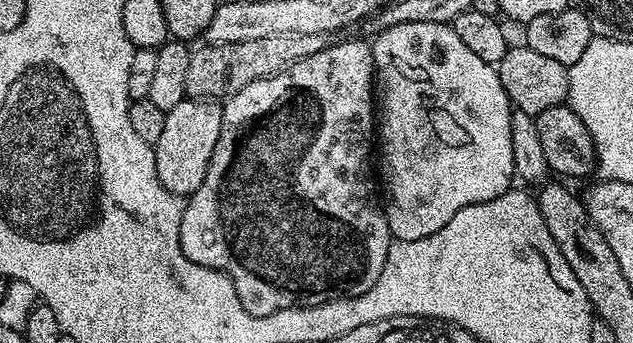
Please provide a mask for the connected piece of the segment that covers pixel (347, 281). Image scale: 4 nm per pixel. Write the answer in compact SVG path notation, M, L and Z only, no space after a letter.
M343 40L340 44L335 44L335 42L328 43L325 50L313 54L301 62L293 62L288 68L281 70L277 74L267 76L257 82L249 82L249 86L237 90L237 94L228 96L222 101L223 117L221 118L221 134L217 137L217 146L213 146L213 158L209 158L209 170L205 170L205 182L201 182L201 186L197 186L197 190L193 195L186 197L183 205L183 217L181 218L181 250L185 254L185 258L189 258L194 264L200 264L206 268L212 268L218 272L225 273L237 290L237 298L241 298L241 306L245 306L245 310L249 310L249 314L264 316L265 314L273 314L277 310L321 306L330 300L342 300L348 296L360 296L361 294L365 294L365 290L369 290L373 286L373 282L377 282L377 278L381 278L381 270L387 261L389 246L391 245L393 237L389 230L389 222L387 221L384 205L381 203L380 193L377 191L377 184L371 181L371 172L373 176L373 137L377 132L377 108L373 103L373 85L376 83L376 80L375 59L371 53L371 44L363 40Z

